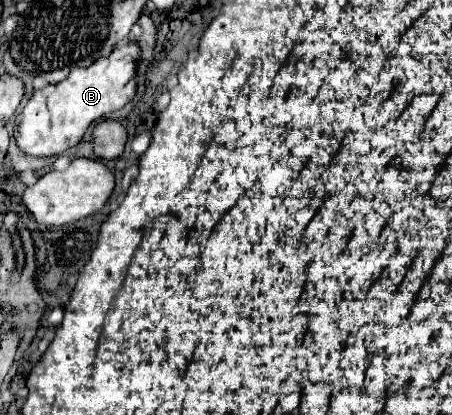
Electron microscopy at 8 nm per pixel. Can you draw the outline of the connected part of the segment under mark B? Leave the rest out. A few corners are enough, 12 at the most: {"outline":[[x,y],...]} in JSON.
{"outline":[[138,45],[30,97],[16,145],[60,155],[136,91]]}

